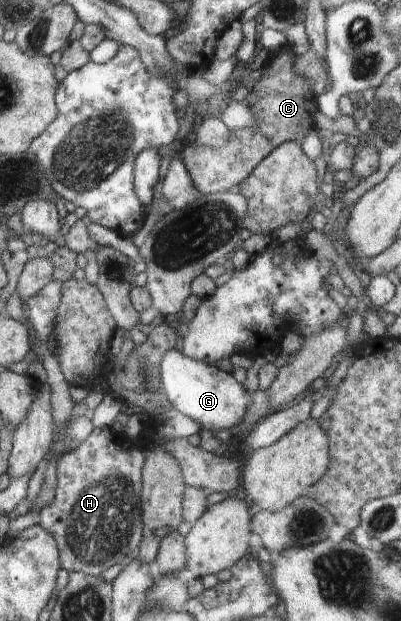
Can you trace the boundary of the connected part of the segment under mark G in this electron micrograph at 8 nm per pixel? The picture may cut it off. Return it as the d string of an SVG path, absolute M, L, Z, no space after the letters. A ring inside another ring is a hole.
M169 350L160 363L161 396L169 400L173 409L194 419L201 429L213 433L239 425L245 417L249 397L233 375L217 366L188 358L177 350Z

